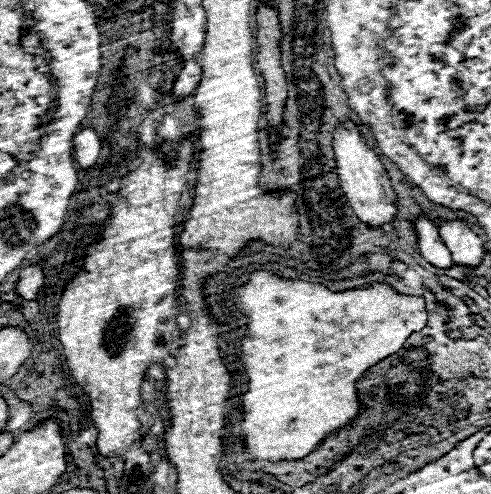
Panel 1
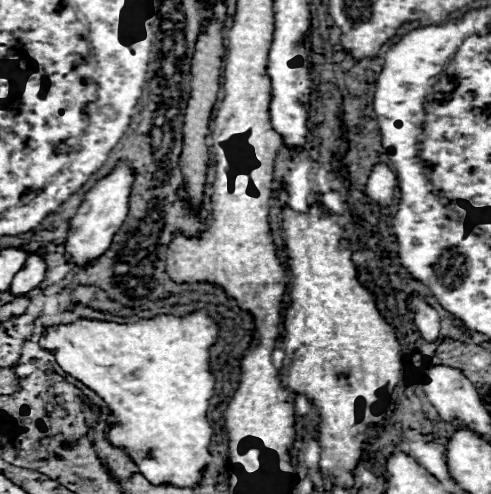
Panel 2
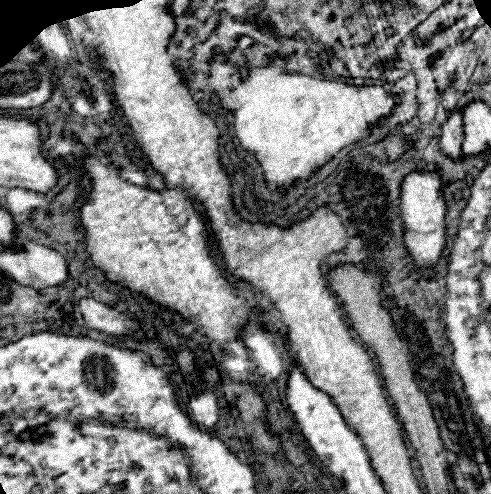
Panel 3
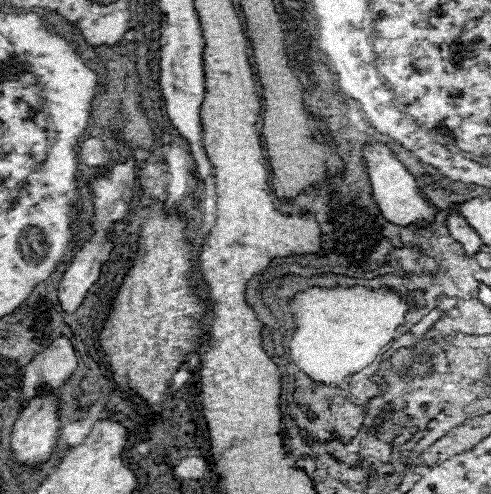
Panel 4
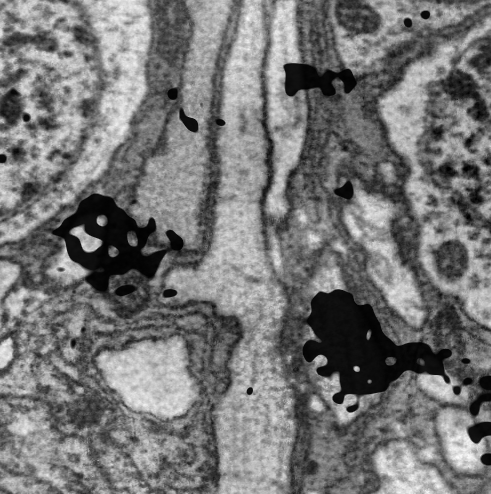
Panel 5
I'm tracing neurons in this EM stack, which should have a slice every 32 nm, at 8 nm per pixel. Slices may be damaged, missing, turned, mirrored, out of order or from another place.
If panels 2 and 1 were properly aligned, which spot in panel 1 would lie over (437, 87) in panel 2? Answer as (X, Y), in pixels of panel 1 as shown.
(38, 43)

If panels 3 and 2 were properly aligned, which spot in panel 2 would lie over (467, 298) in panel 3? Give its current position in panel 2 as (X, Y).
(98, 135)

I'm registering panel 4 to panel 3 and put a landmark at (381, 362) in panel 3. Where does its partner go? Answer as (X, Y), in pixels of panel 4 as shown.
(265, 87)

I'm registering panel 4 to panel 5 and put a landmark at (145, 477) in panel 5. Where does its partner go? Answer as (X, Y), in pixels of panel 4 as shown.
(357, 431)

